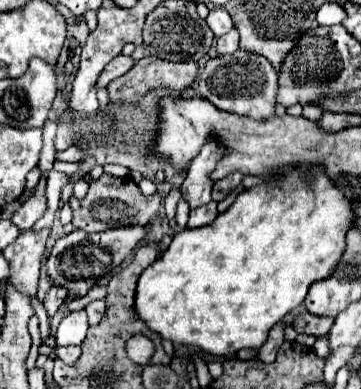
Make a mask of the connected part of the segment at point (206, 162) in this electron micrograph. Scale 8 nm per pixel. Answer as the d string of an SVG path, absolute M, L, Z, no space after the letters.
M216 140L208 142L202 152L192 160L190 170L184 178L184 184L180 186L182 198L188 202L190 208L198 208L202 204L208 204L210 192L212 192L212 180L210 180L210 172L214 170L216 162L224 156L224 150L220 148L220 144Z

